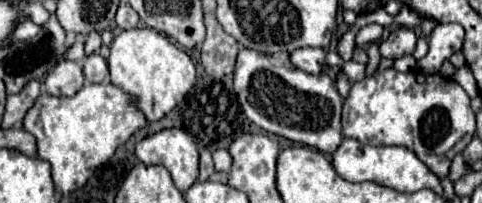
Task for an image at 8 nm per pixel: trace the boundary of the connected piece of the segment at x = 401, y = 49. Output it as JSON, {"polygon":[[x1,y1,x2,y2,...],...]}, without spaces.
{"polygon":[[399,28,397,32,391,32,391,36,387,38,387,42,379,44,379,52,383,58,391,58,397,60,401,56,413,54,415,50,415,32,411,28]]}

